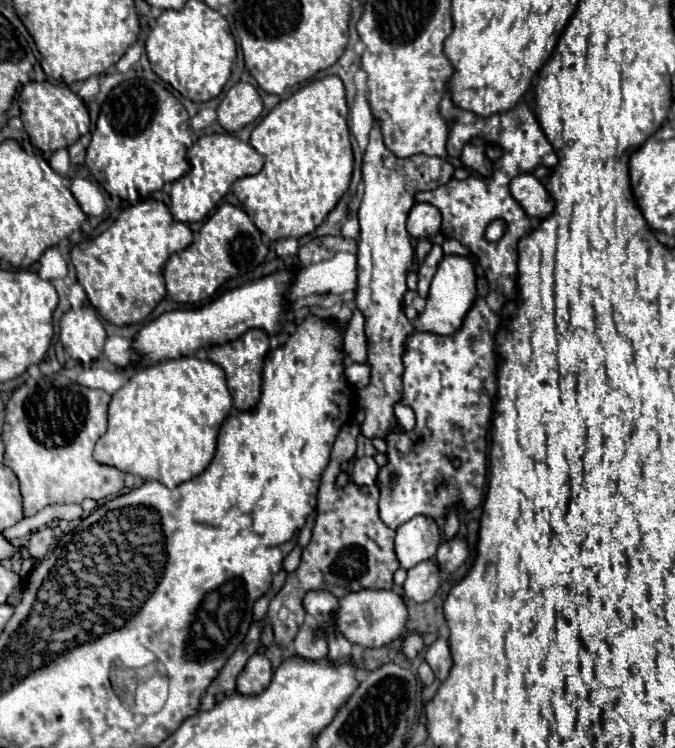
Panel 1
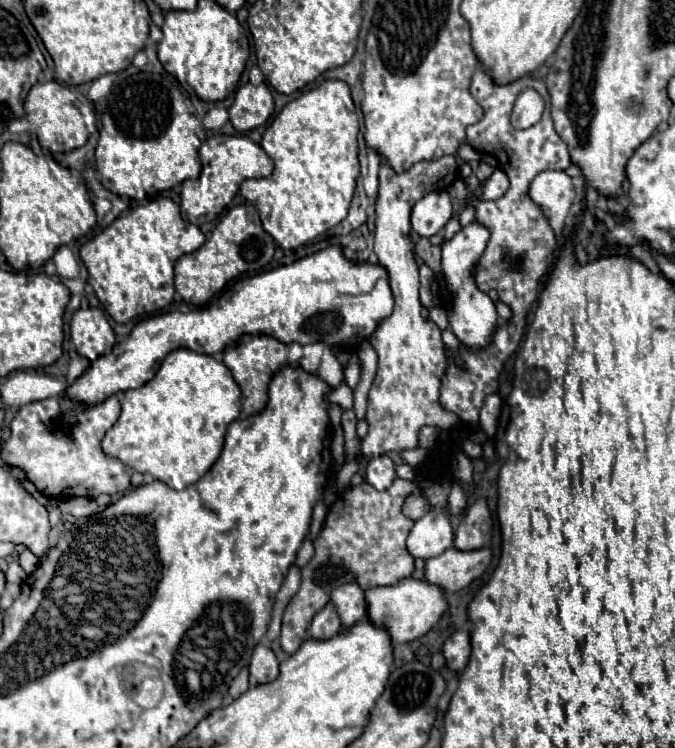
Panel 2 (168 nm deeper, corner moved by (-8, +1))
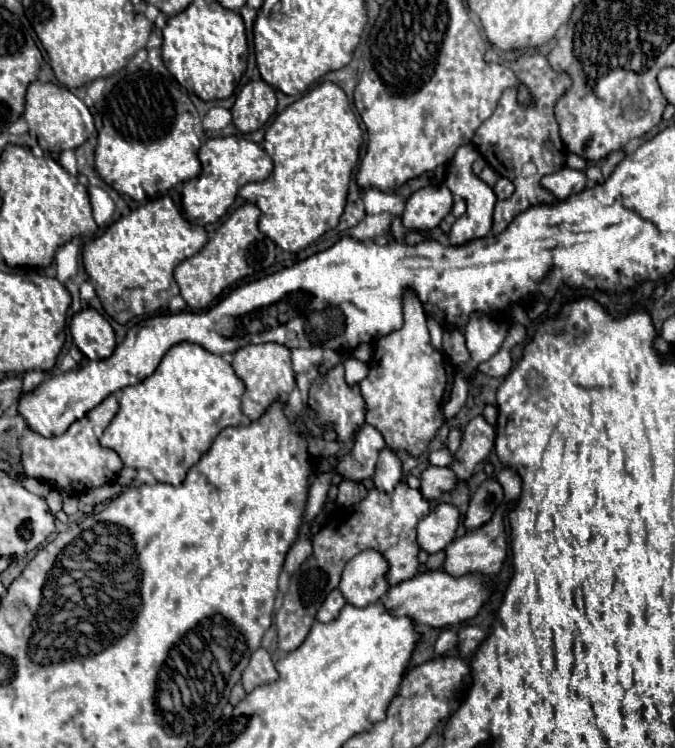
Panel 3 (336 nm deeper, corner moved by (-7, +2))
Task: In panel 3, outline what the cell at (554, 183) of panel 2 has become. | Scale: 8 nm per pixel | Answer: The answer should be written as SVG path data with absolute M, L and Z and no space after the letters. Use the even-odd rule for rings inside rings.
M564 166L562 170L544 176L540 184L548 192L552 192L558 202L562 202L562 200L566 200L566 198L570 198L574 194L580 194L586 188L586 176L584 176L584 172L570 170L570 168Z

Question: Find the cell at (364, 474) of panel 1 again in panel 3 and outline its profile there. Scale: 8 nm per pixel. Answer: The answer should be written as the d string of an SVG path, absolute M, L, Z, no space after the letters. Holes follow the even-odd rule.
M382 450L376 462L376 472L372 476L378 490L392 492L394 486L402 480L402 462L390 450Z

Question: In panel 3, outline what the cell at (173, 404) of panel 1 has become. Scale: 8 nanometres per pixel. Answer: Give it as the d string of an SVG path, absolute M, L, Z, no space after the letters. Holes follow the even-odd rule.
M180 342L166 352L166 356L162 358L160 366L152 376L148 376L140 384L126 386L122 390L120 410L104 430L100 444L104 448L114 450L122 458L126 468L134 468L134 470L144 468L144 470L150 470L158 482L180 486L190 466L194 466L198 458L202 458L202 454L210 450L220 430L240 424L242 394L244 394L244 382L236 376L232 366L222 356L216 356L198 344Z

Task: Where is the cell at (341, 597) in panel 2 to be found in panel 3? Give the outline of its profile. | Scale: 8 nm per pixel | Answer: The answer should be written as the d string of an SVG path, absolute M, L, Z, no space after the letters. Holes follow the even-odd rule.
M364 550L346 564L338 590L342 590L348 604L358 608L380 602L388 590L388 584L384 582L386 570L388 564L382 554Z

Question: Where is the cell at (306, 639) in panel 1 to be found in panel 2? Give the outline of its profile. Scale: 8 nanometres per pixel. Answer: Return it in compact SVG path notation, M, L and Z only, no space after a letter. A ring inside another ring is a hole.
M329 601L315 617L309 627L309 635L315 635L315 639L329 639L331 635L337 635L341 629L341 619L335 611L335 605Z

